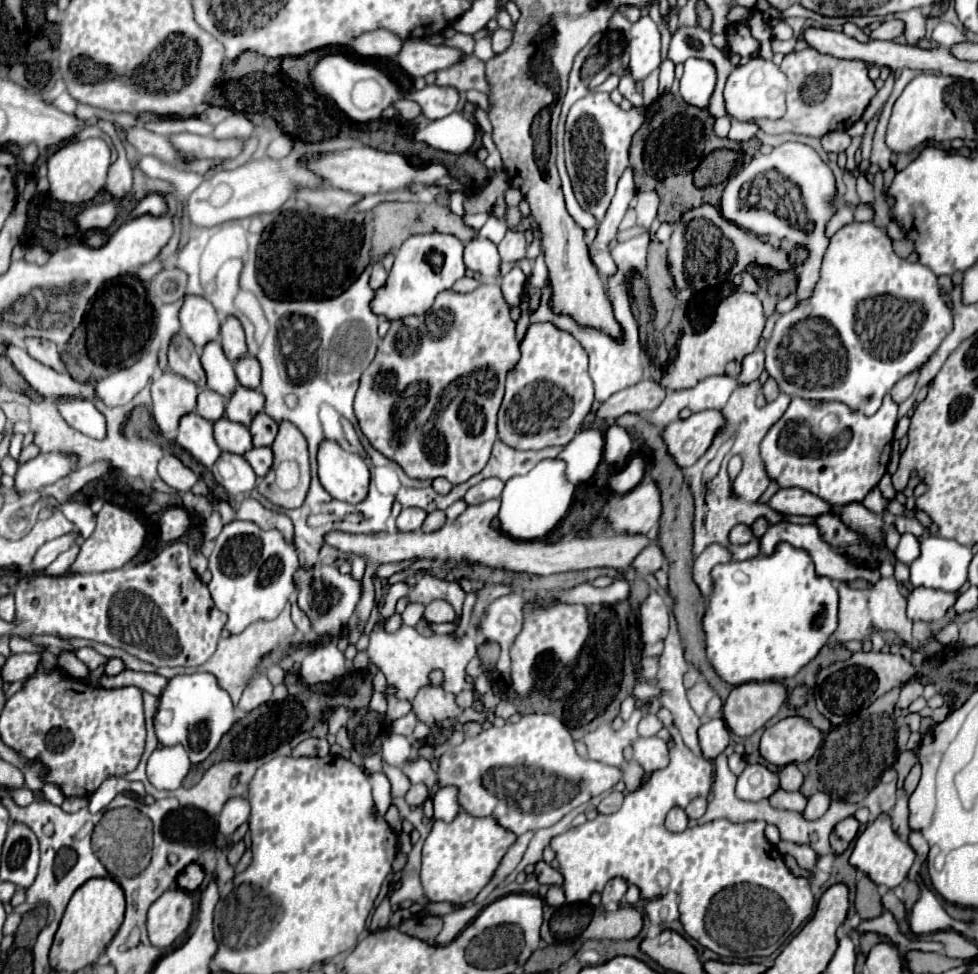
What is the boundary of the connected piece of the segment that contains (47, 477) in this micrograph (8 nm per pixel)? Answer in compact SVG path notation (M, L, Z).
M63 452L39 454L37 458L19 466L15 484L17 484L19 492L39 490L43 486L49 486L49 484L65 478L67 474L75 472L77 468L79 468L77 456L73 456L73 454L63 454Z

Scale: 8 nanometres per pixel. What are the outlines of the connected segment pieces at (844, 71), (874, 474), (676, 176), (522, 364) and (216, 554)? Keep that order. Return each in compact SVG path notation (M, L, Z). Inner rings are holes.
M813 48L787 54L779 68L789 80L787 114L779 120L753 120L767 134L793 132L821 138L833 130L847 130L863 116L867 104L877 94L873 80L867 76L867 64L835 60Z
M887 394L883 398L881 408L873 416L863 416L861 412L851 412L845 404L811 404L809 400L793 398L787 412L769 428L765 434L759 452L763 458L763 466L767 476L779 484L779 488L803 488L831 506L845 506L851 502L861 504L863 498L873 490L883 474L887 472L887 464L891 458L891 442L897 424L897 404Z
M671 92L659 96L651 106L649 106L649 114L643 122L643 126L637 130L637 134L633 136L633 144L631 144L631 166L635 170L635 186L637 190L655 190L661 198L661 206L659 206L659 220L663 222L675 222L679 220L679 216L693 206L699 206L701 200L701 190L693 186L693 172L699 166L701 158L703 158L703 124L699 118L689 114L689 106L681 96L673 96Z
M531 324L521 342L521 360L507 376L505 398L499 410L499 440L517 450L541 450L547 446L567 446L593 404L593 380L587 372L587 352L567 332L559 332L553 324Z
M239 520L227 524L217 536L215 550L209 556L209 570L213 574L209 592L217 608L229 616L225 626L229 634L241 634L257 620L277 618L297 590L293 580L297 568L297 550L285 542L279 530L261 530L253 522Z

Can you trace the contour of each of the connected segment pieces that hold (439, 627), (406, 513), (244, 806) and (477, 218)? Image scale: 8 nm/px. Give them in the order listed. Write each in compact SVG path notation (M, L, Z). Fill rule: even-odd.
M460 621L443 623L443 624L434 624L430 623L431 629L434 631L435 636L447 636L447 638L452 638L452 634L456 631Z
M405 508L397 516L397 528L401 532L415 532L423 526L425 518L427 518L427 512L423 512L421 508Z
M229 798L219 814L219 830L231 836L249 818L249 802L245 798Z
M465 214L463 218L465 218L465 224L467 224L469 228L475 228L475 232L477 232L477 230L481 230L481 226L487 222L489 214Z

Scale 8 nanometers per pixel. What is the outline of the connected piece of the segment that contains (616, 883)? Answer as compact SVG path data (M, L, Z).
M613 878L607 882L607 886L601 892L603 898L603 906L611 906L611 904L619 904L627 892L627 882L623 878Z

